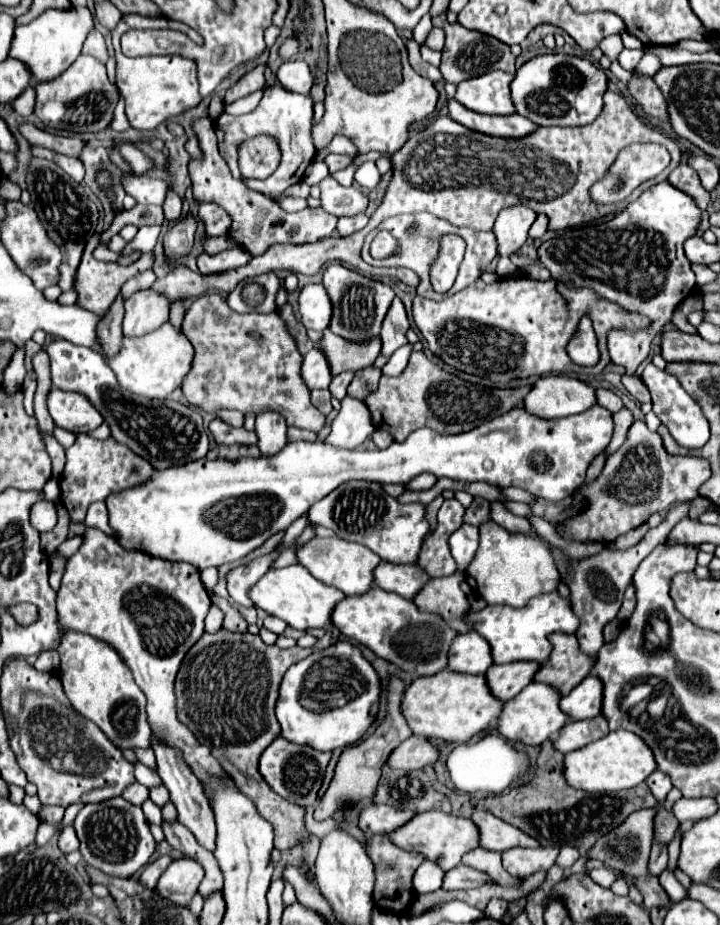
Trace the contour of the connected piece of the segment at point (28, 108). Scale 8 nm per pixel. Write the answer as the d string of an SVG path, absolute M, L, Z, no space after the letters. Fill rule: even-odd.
M26 87L14 101L12 101L12 107L14 107L14 111L18 113L18 115L22 115L22 117L28 117L30 113L32 113L32 109L34 109L34 87Z

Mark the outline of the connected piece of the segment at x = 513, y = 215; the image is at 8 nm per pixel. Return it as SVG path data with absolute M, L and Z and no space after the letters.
M510 207L500 211L492 229L498 243L498 265L496 265L498 277L516 271L516 267L510 261L510 255L522 247L534 219L536 215L528 207Z

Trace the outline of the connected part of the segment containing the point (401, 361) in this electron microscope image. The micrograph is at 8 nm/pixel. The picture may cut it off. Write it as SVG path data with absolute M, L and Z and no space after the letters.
M402 345L390 359L388 363L382 367L382 373L388 375L388 377L396 377L398 373L402 373L406 369L406 363L408 363L408 357L410 357L410 351L412 347L410 345Z

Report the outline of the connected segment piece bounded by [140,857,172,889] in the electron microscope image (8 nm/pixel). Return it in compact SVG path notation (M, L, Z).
M158 857L154 863L146 865L144 871L142 871L142 875L140 875L140 883L142 883L146 889L154 889L158 877L166 871L166 867L170 865L170 861L172 861L170 857Z

